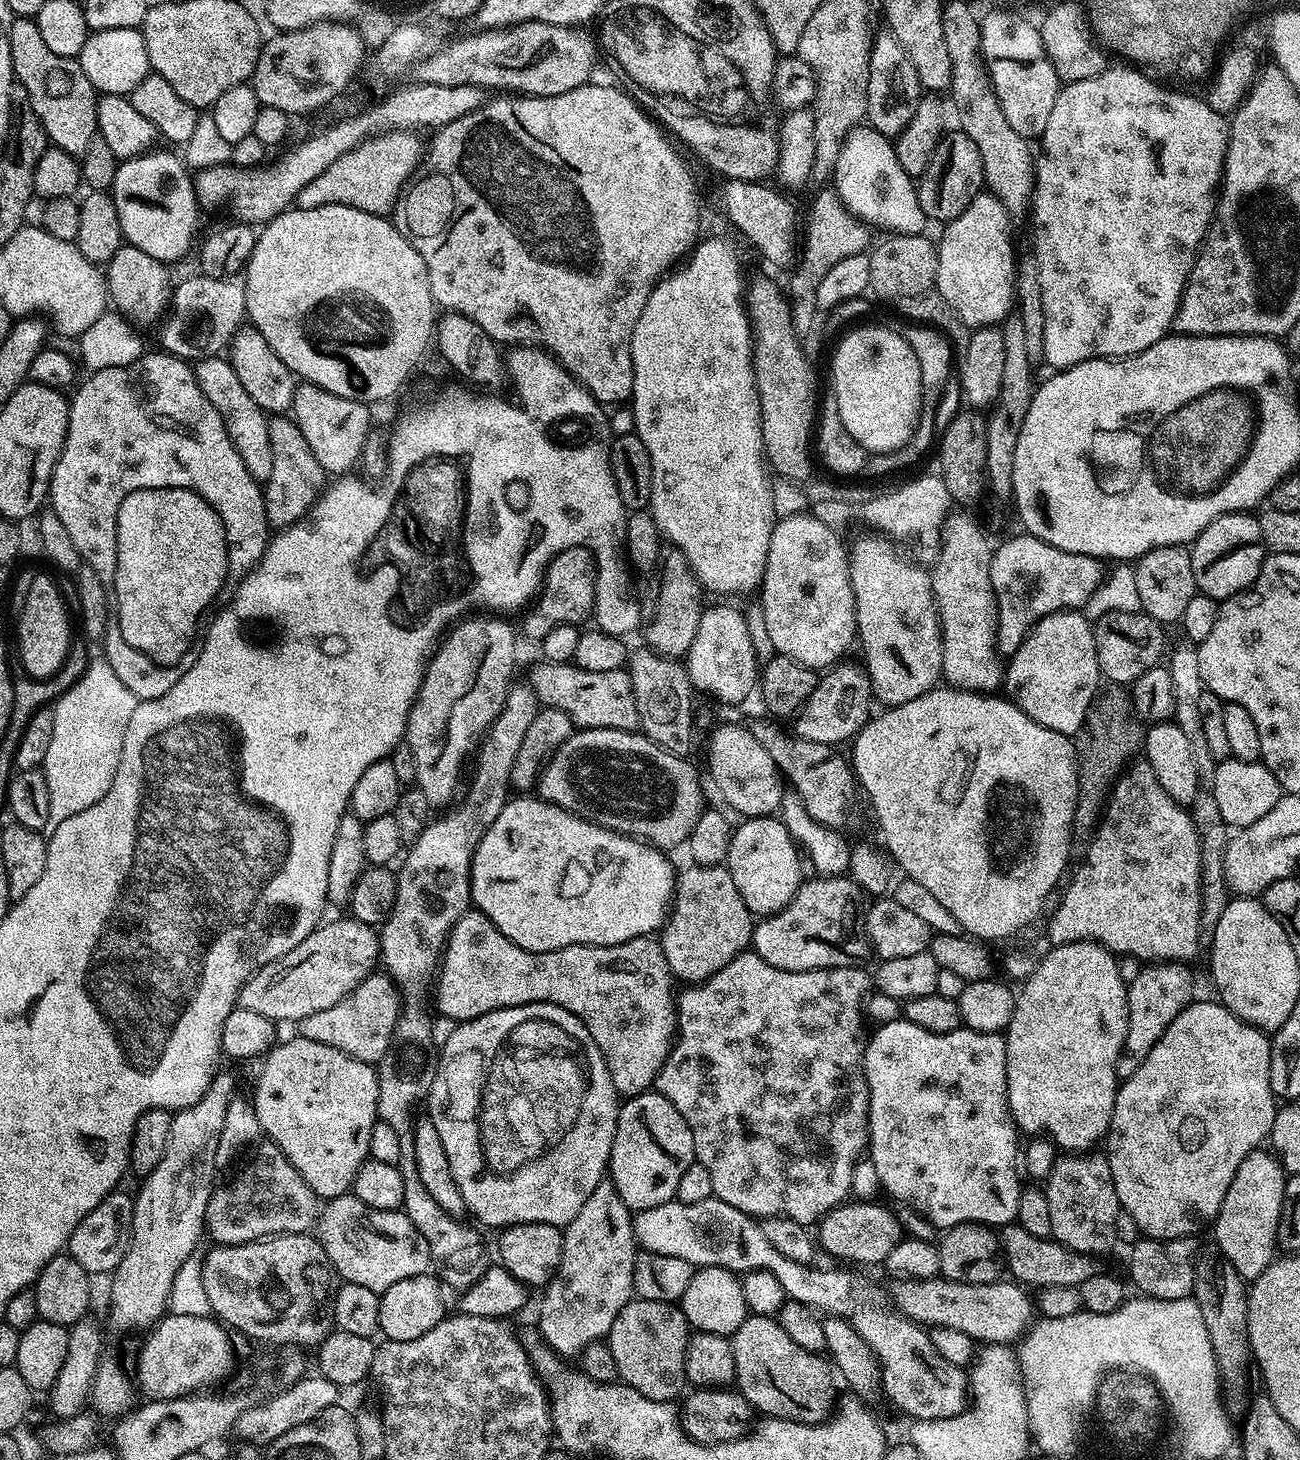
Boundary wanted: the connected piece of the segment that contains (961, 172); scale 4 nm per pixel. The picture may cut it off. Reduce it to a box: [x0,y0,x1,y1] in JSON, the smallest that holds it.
[915,131,985,222]

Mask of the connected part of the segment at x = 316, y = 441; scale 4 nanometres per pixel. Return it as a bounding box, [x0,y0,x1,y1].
[291,382,370,478]

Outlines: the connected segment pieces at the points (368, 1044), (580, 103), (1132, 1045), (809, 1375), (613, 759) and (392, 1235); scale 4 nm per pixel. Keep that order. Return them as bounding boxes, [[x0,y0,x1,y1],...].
[[299,970,402,1065],[390,82,700,406],[1116,962,1193,1081],[730,1314,834,1424],[538,728,706,850],[314,1194,434,1294]]

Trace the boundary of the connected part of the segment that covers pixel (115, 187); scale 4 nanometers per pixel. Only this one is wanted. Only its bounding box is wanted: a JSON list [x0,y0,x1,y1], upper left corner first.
[110,150,196,262]

